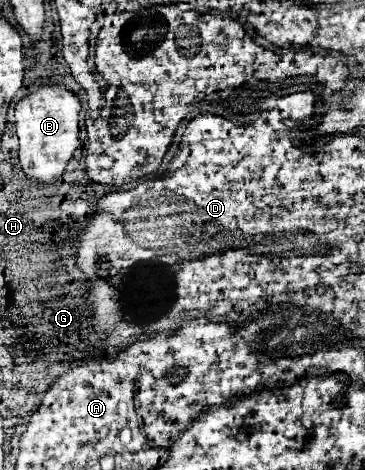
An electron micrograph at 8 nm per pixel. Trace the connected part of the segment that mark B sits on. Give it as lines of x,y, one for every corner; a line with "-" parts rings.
58,84
40,86
30,96
22,98
16,108
16,136
20,140
20,166
28,180
36,184
52,184
64,172
74,150
80,146
78,112
80,100

